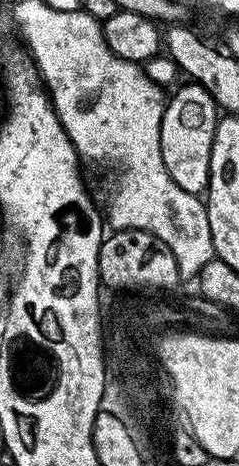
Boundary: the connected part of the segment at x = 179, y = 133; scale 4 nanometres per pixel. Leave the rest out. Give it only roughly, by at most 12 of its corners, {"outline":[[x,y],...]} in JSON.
{"outline":[[202,85],[166,100],[159,147],[171,179],[209,187],[219,106]]}

